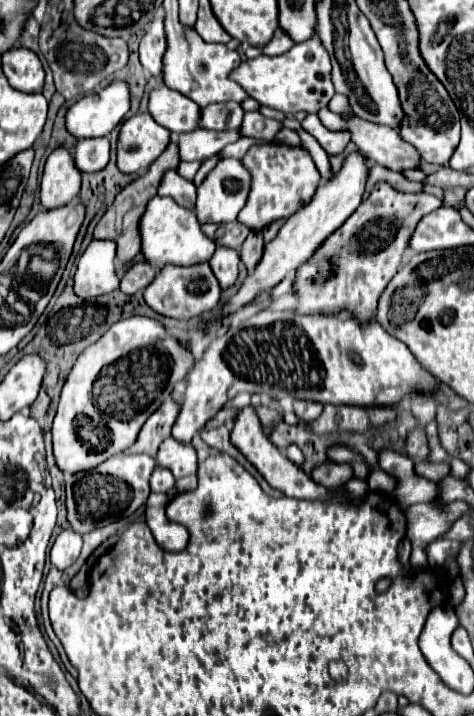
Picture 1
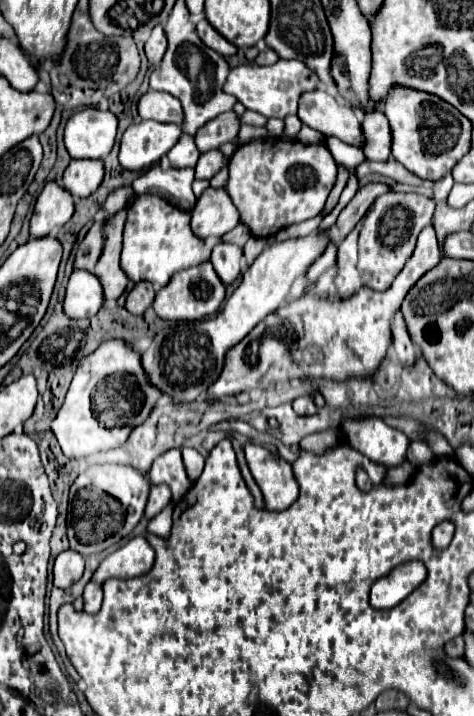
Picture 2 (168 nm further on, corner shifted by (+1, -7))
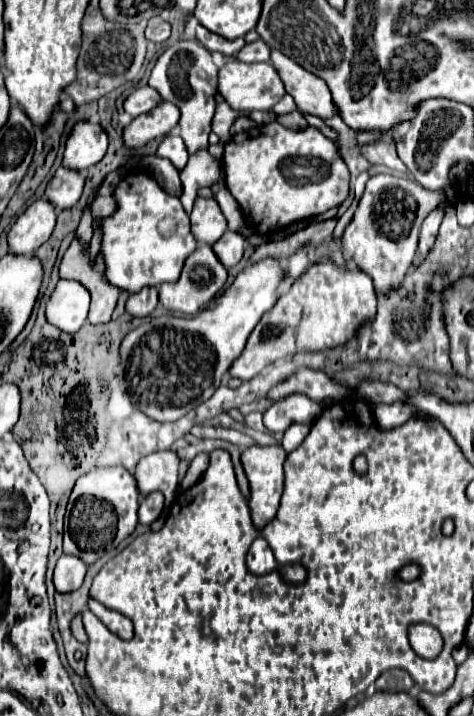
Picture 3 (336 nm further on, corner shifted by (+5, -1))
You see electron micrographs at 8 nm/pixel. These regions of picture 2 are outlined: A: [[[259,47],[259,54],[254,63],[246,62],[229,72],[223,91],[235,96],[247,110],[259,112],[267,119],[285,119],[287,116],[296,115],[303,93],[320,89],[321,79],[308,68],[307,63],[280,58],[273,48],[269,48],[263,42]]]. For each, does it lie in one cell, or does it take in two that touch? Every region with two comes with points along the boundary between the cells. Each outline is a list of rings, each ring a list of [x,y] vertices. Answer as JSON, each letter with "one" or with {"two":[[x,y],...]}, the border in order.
{"A":{"two":[[280,59],[266,65],[254,63]]}}

